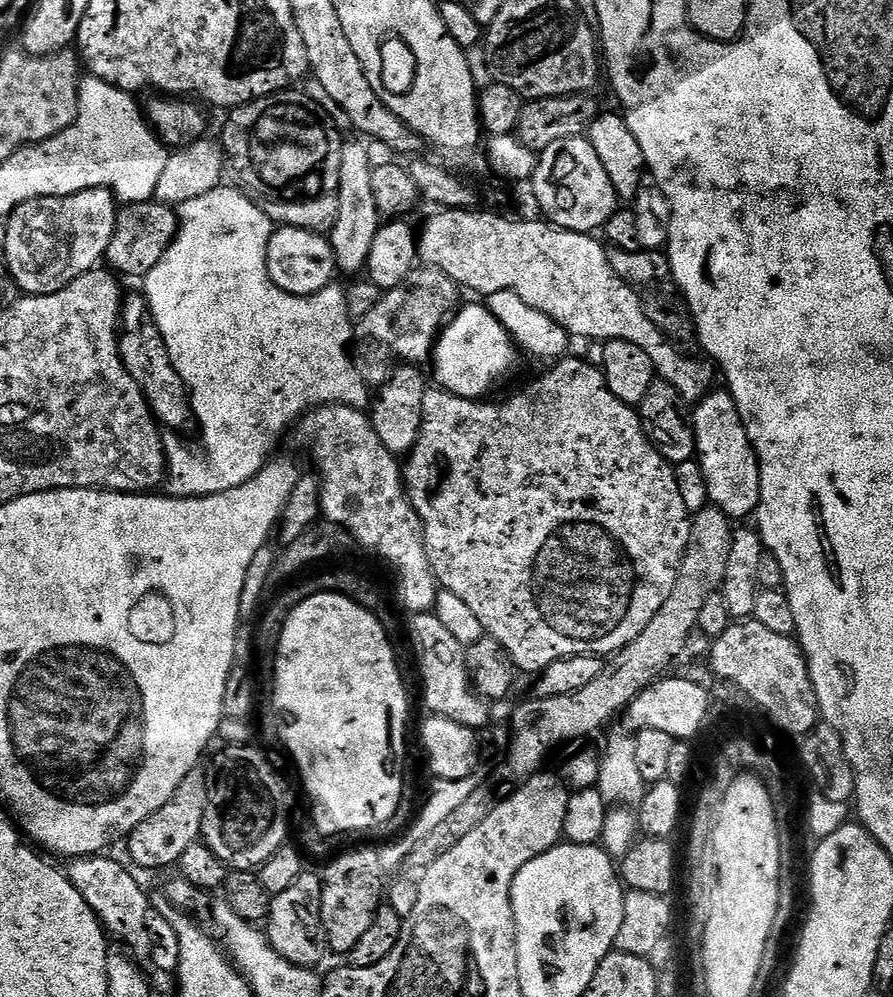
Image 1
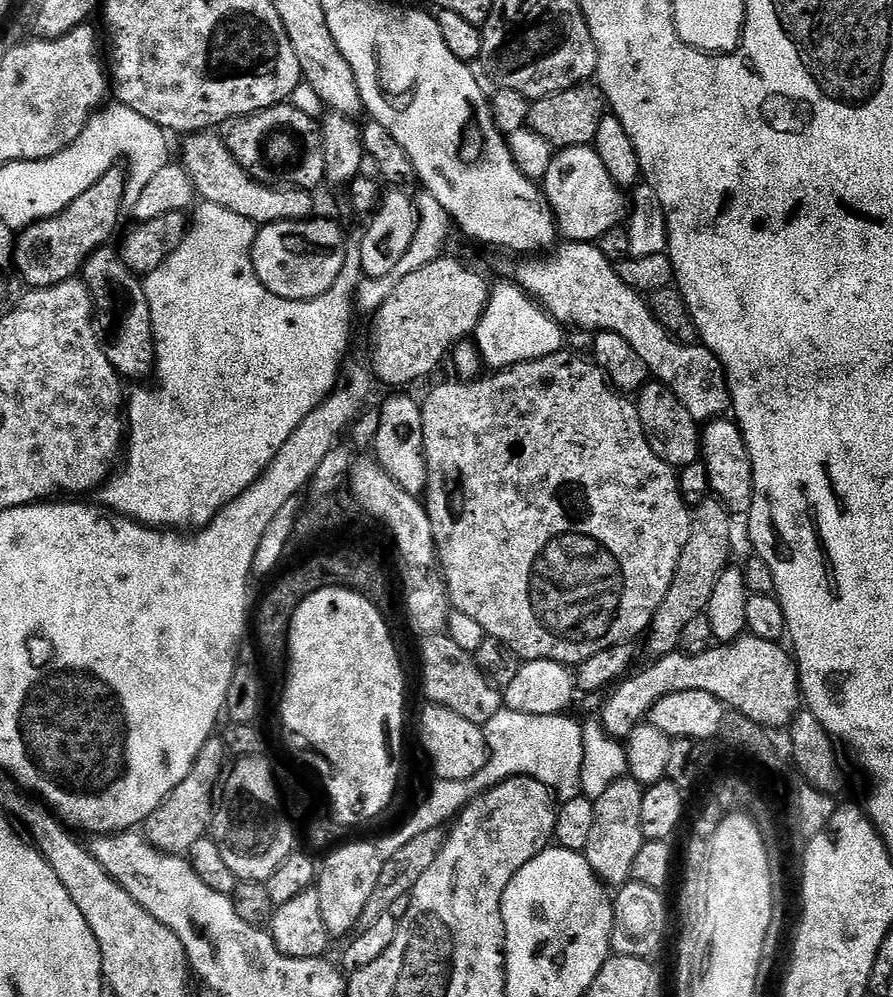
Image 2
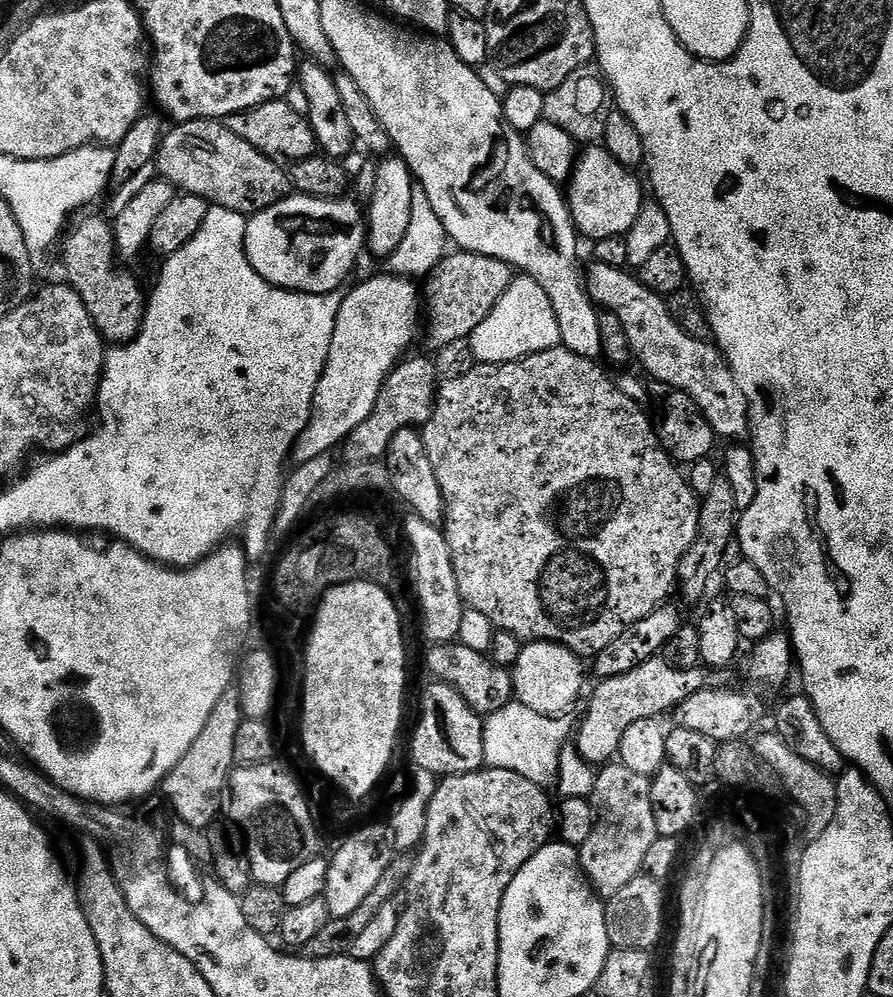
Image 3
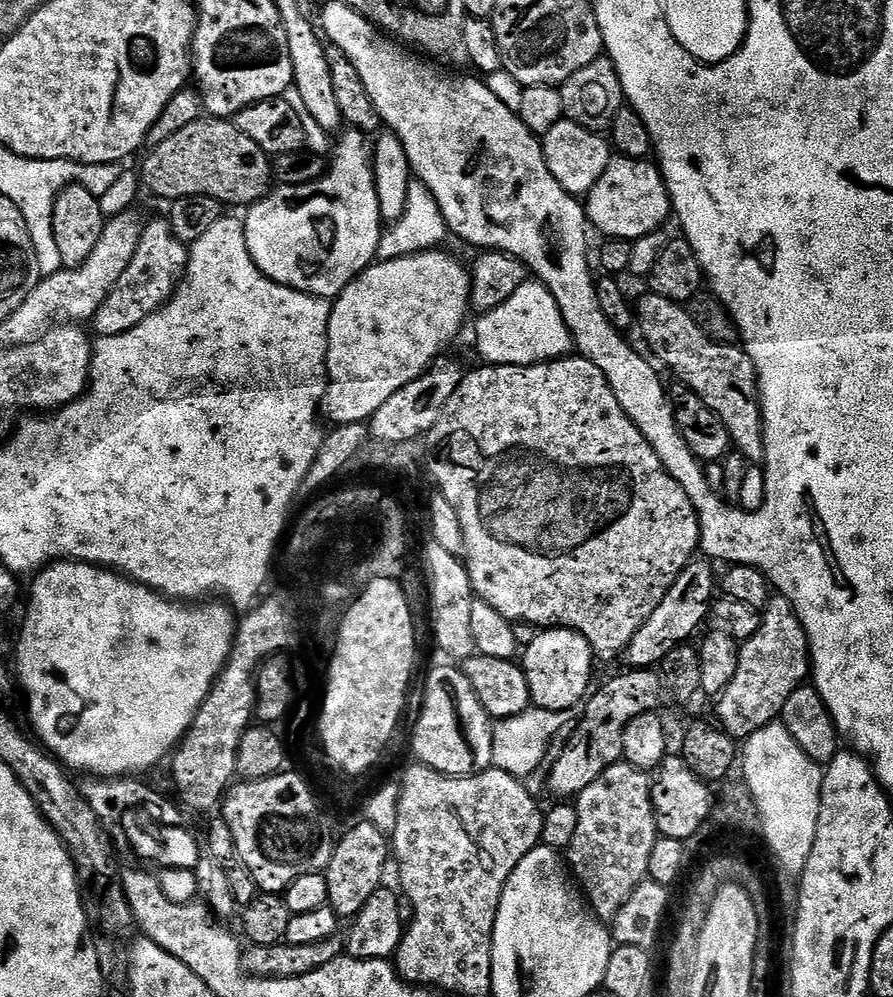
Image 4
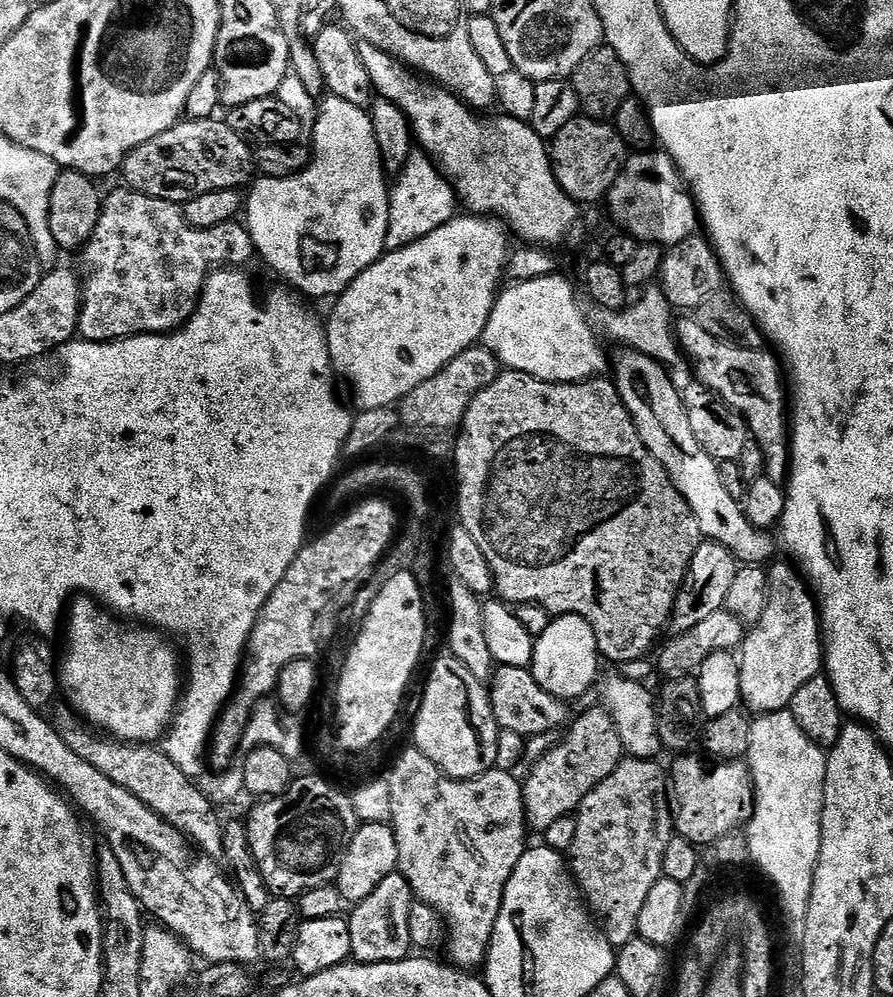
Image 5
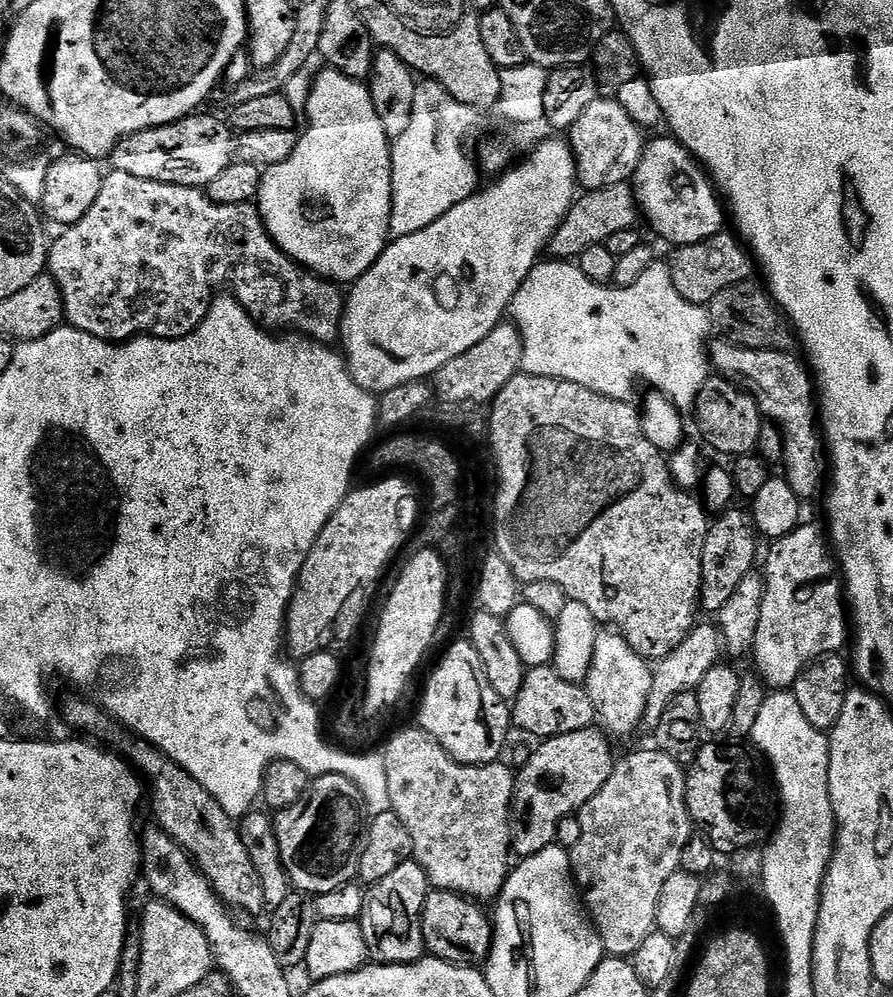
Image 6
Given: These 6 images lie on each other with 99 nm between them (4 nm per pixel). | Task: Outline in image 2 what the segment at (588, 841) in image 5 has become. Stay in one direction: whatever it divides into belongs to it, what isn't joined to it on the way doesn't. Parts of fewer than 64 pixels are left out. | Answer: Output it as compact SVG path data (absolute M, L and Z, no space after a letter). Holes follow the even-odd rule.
M618 779L606 787L603 795L594 801L594 826L583 853L596 877L605 885L623 886L632 880L634 858L638 858L638 850L642 850L645 841L642 834L644 790L645 785L634 779Z

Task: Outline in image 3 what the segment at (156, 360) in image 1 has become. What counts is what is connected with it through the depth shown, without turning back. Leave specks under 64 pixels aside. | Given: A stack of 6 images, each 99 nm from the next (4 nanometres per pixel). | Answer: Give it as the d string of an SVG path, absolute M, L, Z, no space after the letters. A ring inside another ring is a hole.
M88 216L74 224L62 240L67 283L82 298L94 326L100 331L101 341L112 346L129 344L140 333L144 321L146 288L144 292L143 286L126 269L116 268L116 233L109 221L107 224L100 216Z

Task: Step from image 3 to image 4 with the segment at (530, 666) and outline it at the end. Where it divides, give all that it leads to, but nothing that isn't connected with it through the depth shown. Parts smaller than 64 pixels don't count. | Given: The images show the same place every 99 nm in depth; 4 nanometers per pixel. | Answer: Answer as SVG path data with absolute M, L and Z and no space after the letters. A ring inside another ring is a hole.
M549 628L535 633L536 637L524 652L522 667L530 686L532 704L547 711L564 711L589 695L592 684L592 648L582 634L568 628Z

